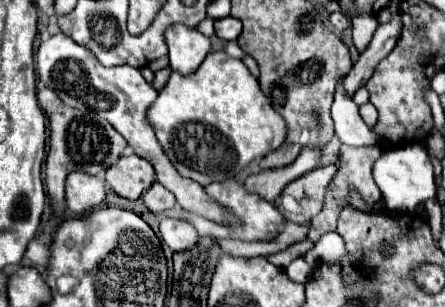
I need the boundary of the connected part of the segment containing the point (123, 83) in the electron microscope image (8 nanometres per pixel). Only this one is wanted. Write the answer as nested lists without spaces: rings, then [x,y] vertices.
[[[56,33],[38,47],[36,71],[38,71],[40,81],[46,87],[54,89],[54,93],[68,107],[74,107],[80,111],[102,113],[104,119],[108,119],[112,123],[112,127],[122,133],[122,137],[128,141],[128,145],[134,149],[134,153],[152,163],[152,167],[156,171],[156,181],[160,181],[166,189],[170,189],[174,193],[174,197],[182,209],[202,215],[214,223],[222,223],[230,217],[222,209],[222,205],[208,199],[202,185],[180,177],[180,173],[176,173],[176,169],[164,155],[160,143],[156,141],[154,129],[146,123],[146,111],[158,97],[158,91],[144,81],[142,73],[136,67],[128,67],[128,65],[104,67],[104,65],[100,65],[96,55],[92,55],[88,49],[84,49],[82,45],[78,45],[64,33]]]

